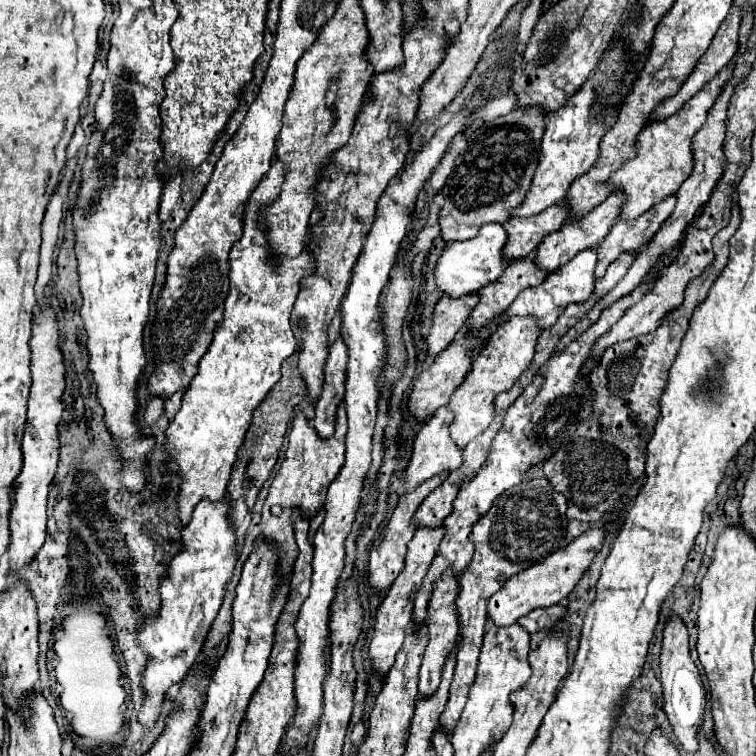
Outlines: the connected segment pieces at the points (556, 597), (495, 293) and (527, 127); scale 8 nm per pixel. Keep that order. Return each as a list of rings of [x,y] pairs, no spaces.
[[[603,527],[589,529],[587,533],[577,537],[573,543],[569,543],[565,549],[555,551],[547,559],[543,559],[541,563],[521,571],[521,575],[515,575],[513,579],[509,579],[505,583],[505,587],[501,587],[501,591],[497,591],[487,603],[487,615],[493,621],[493,625],[495,627],[509,627],[509,625],[517,623],[519,617],[527,615],[533,609],[551,607],[551,605],[561,603],[573,591],[577,581],[583,577],[583,573],[591,565],[593,557],[601,551],[603,539],[605,539]]]
[[[533,257],[511,261],[497,283],[489,283],[489,287],[479,291],[479,303],[471,311],[465,329],[473,331],[473,327],[485,327],[489,321],[501,315],[523,289],[541,285],[545,277],[547,273],[535,265]]]
[[[517,107],[505,117],[473,123],[467,133],[467,149],[457,157],[455,169],[441,189],[445,205],[439,211],[439,227],[445,243],[473,237],[485,223],[505,223],[513,207],[521,205],[541,153],[543,127],[545,115],[537,107],[529,107],[529,111]]]

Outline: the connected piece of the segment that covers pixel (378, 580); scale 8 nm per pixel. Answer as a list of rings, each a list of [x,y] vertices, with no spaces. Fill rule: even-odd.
[[[445,471],[445,475],[437,475],[437,479],[429,479],[425,485],[421,485],[417,491],[413,491],[413,493],[405,493],[401,499],[399,499],[399,503],[397,503],[397,509],[395,509],[395,513],[393,513],[393,517],[389,519],[389,523],[387,523],[387,527],[385,527],[385,531],[383,531],[383,537],[381,537],[381,541],[379,543],[373,543],[373,547],[371,547],[371,553],[369,553],[369,585],[375,589],[375,591],[387,591],[391,585],[393,585],[393,581],[397,579],[397,575],[403,571],[403,561],[405,561],[405,553],[407,553],[407,543],[411,541],[411,537],[413,537],[413,533],[415,533],[415,529],[411,527],[411,517],[415,515],[415,511],[417,511],[417,507],[421,505],[421,501],[431,493],[431,491],[435,491],[443,481],[445,481],[445,477],[447,477],[449,473]]]

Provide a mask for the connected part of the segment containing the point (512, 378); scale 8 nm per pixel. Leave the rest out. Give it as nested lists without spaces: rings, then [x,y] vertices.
[[[511,319],[509,323],[497,327],[493,339],[489,339],[485,349],[475,359],[471,371],[467,373],[465,381],[457,387],[457,391],[449,399],[449,407],[455,415],[449,431],[451,431],[451,439],[459,447],[465,447],[469,441],[479,437],[489,427],[493,419],[493,399],[501,391],[511,389],[515,381],[521,377],[521,373],[525,371],[525,367],[529,367],[539,335],[541,331],[533,323],[533,319]]]

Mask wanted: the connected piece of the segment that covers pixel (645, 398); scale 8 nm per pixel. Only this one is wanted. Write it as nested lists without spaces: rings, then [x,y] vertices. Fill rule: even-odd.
[[[733,201],[731,219],[725,229],[713,237],[715,261],[709,271],[689,281],[683,303],[669,311],[663,323],[649,335],[641,335],[609,347],[601,363],[589,375],[589,385],[595,391],[595,407],[589,421],[575,429],[573,447],[561,447],[543,465],[547,481],[555,491],[567,497],[567,519],[595,523],[613,511],[619,499],[645,471],[645,447],[653,437],[653,427],[659,417],[659,397],[667,385],[669,369],[679,351],[679,343],[689,327],[691,313],[707,297],[709,287],[729,261],[729,239],[739,227],[739,205]]]

